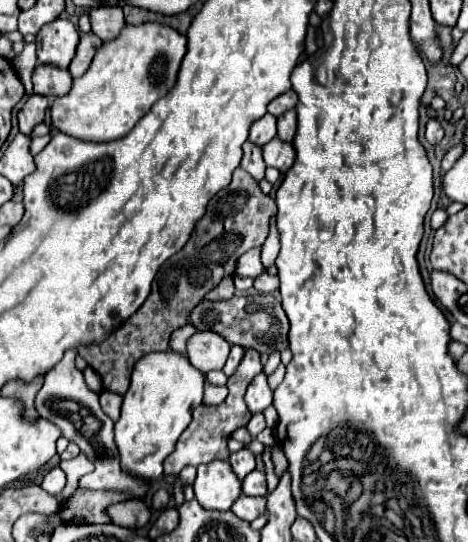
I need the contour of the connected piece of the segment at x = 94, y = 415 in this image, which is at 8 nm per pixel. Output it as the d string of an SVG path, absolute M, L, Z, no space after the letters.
M67 351L63 359L45 375L45 383L35 397L35 407L43 419L55 423L61 429L63 437L77 443L79 449L95 463L95 471L81 477L79 489L123 491L133 499L141 499L153 483L139 479L137 475L127 475L127 471L119 467L119 451L113 441L113 421L99 407L99 395L85 385L83 373L75 367L75 355L75 351Z

